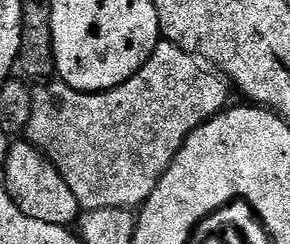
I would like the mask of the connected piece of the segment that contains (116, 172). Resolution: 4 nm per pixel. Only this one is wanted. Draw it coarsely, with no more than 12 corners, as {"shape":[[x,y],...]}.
{"shape":[[167,40],[118,88],[30,94],[27,141],[85,211],[143,206],[230,102]]}

